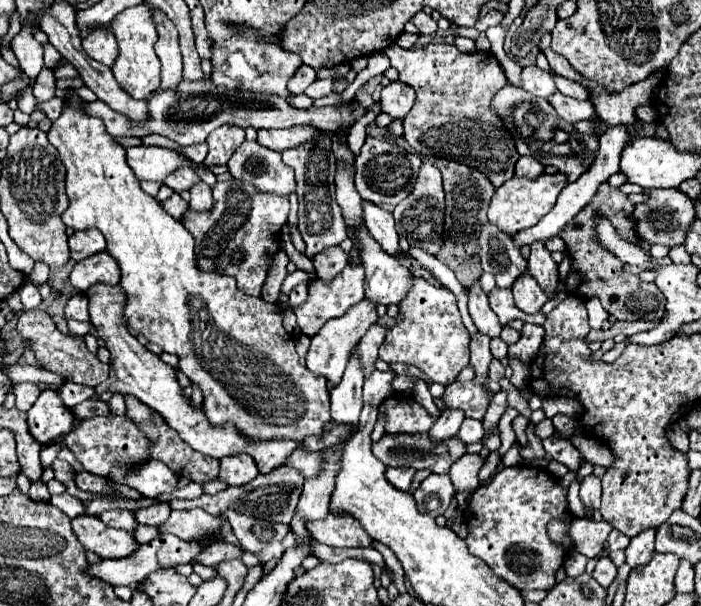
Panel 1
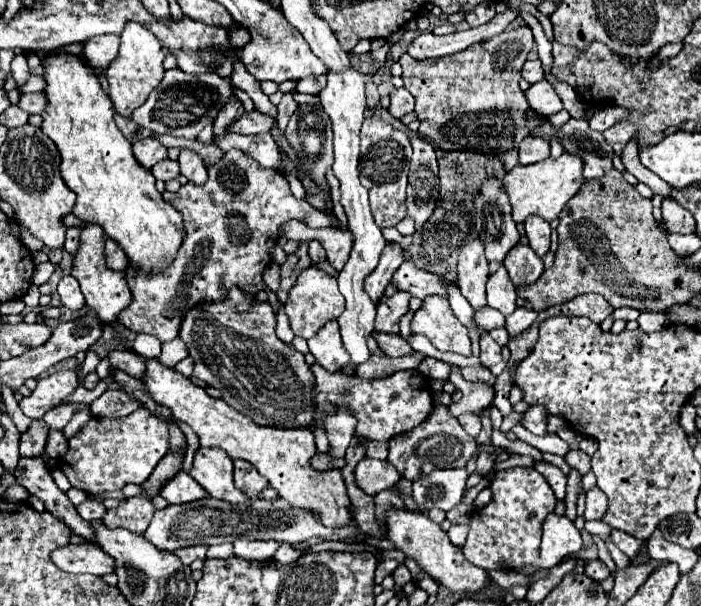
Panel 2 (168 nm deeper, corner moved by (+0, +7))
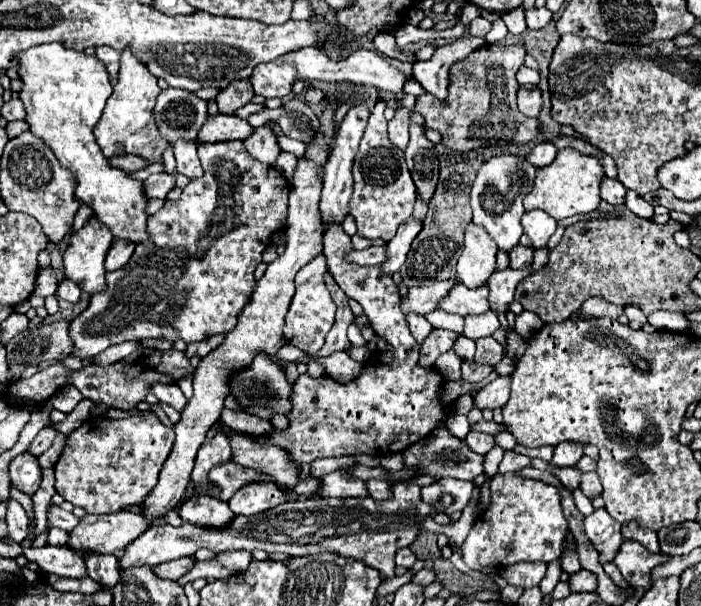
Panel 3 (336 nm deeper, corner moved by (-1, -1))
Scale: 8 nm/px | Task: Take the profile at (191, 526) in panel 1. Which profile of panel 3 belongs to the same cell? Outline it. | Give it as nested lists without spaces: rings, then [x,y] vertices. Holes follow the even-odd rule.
[[[396,484],[392,486],[392,500],[386,502],[376,502],[372,498],[306,498],[306,500],[288,500],[284,504],[278,504],[278,508],[270,508],[270,512],[260,512],[258,516],[234,516],[230,522],[230,528],[198,528],[194,524],[182,524],[178,528],[170,524],[162,526],[150,526],[140,538],[136,538],[132,544],[120,552],[120,568],[130,568],[136,564],[148,564],[148,566],[158,566],[168,560],[176,560],[182,556],[194,556],[196,550],[208,548],[214,554],[218,552],[228,552],[228,550],[266,550],[266,552],[286,552],[292,556],[304,556],[304,554],[322,554],[322,552],[334,552],[344,558],[354,558],[360,560],[376,570],[380,570],[382,576],[394,578],[394,554],[398,548],[410,546],[414,538],[420,532],[420,522],[430,516],[430,506],[422,502],[420,498],[420,488],[418,486],[406,486],[406,484]]]

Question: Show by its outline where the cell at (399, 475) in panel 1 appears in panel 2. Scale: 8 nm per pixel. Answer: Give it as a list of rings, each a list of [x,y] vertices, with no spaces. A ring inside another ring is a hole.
[[[363,458],[353,470],[355,484],[369,496],[377,496],[381,490],[391,488],[395,482],[399,482],[399,472],[383,460]]]

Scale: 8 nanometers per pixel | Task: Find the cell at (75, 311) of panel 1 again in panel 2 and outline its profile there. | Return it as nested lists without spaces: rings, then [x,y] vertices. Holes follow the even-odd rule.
[[[63,276],[61,282],[59,282],[59,286],[57,286],[57,292],[61,296],[63,306],[67,306],[69,310],[83,308],[85,298],[83,298],[81,288],[79,288],[79,284],[77,284],[77,280],[73,276]]]

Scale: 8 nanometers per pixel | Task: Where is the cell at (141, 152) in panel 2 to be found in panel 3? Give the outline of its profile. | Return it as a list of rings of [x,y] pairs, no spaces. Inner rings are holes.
[[[126,154],[126,156],[118,158],[118,160],[112,160],[112,164],[116,164],[118,168],[122,168],[126,172],[138,172],[138,170],[148,166],[146,160],[142,160],[140,156],[134,156],[134,154]]]

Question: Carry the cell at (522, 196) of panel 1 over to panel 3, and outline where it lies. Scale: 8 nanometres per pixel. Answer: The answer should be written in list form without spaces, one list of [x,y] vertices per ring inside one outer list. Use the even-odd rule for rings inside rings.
[[[558,150],[552,164],[538,168],[534,188],[524,198],[524,208],[526,212],[542,208],[554,220],[570,218],[576,214],[588,214],[598,208],[598,202],[600,202],[598,188],[600,188],[602,176],[604,176],[604,170],[598,158],[584,156],[576,150]]]

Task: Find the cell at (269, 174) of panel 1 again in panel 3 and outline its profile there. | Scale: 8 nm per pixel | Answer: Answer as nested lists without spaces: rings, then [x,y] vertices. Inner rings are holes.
[[[266,126],[256,128],[254,134],[244,140],[244,146],[250,152],[250,156],[254,156],[254,160],[264,162],[264,164],[272,164],[276,160],[276,156],[280,154],[280,146],[278,146],[274,134]]]

